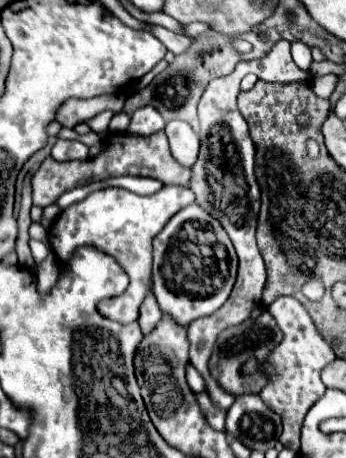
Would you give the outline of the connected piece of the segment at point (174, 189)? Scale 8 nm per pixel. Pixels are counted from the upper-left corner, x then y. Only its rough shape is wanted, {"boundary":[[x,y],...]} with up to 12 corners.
{"boundary":[[114,187],[66,207],[48,231],[60,261],[102,249],[130,275],[108,319],[138,319],[152,239],[194,203],[188,187],[148,197]]}

